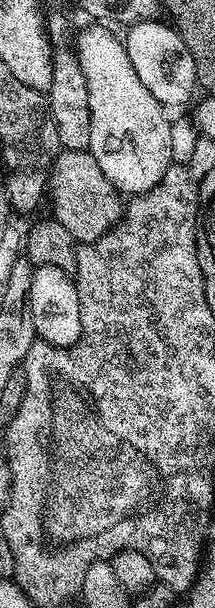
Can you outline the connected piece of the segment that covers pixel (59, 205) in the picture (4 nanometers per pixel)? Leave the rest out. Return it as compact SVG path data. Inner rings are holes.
M59 150L49 164L50 170L50 207L52 218L59 222L79 244L93 243L109 231L119 218L124 203L119 192L104 177L100 165L91 157L89 150Z

